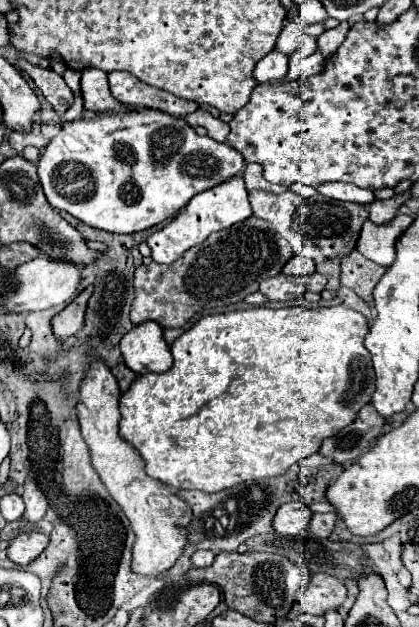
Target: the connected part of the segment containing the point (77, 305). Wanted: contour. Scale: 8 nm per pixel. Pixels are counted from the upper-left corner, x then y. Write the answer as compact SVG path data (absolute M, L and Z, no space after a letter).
M88 286L60 314L56 314L56 318L52 320L52 328L54 328L54 334L58 334L58 338L66 340L68 336L74 336L84 326L86 304L92 292L94 292L94 286Z

